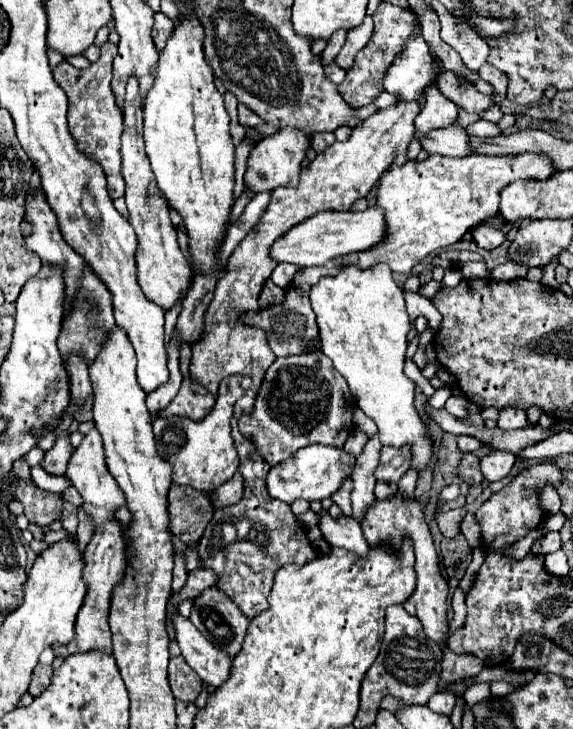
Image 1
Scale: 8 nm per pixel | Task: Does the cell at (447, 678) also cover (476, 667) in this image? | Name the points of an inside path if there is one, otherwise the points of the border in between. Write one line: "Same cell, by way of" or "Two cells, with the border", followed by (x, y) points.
Same cell, by way of (459, 667)

